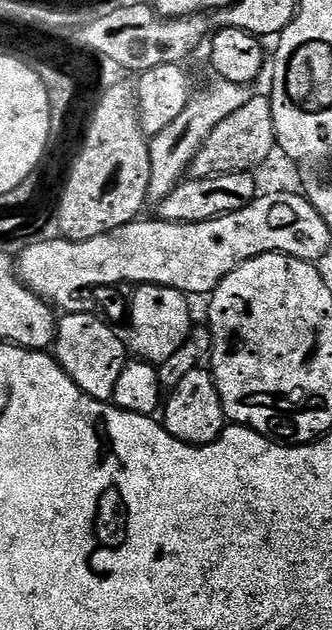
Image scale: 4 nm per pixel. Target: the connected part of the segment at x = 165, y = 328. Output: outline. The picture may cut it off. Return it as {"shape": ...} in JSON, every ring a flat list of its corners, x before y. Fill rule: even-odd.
{"shape":[[140,285,135,288,134,295,128,301,130,306,130,337,128,333,128,349,135,358,149,361,157,367,163,365,188,339,192,322,190,322,191,298,179,289,167,285]]}

